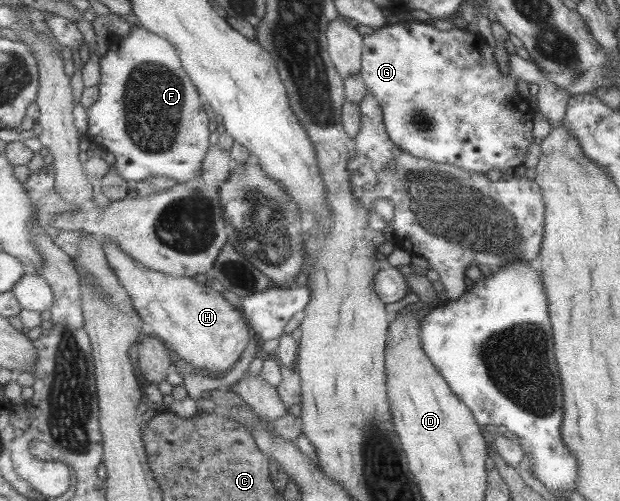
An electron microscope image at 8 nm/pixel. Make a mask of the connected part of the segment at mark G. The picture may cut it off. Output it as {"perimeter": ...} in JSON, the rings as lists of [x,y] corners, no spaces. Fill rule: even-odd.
{"perimeter":[[[410,18],[375,30],[365,37],[365,41],[362,77],[369,93],[383,107],[384,123],[390,138],[400,150],[411,156],[482,175],[490,169],[504,172],[508,167],[523,165],[526,148],[536,142],[531,133],[534,111],[531,103],[518,94],[516,81],[536,83],[539,112],[547,118],[550,127],[562,124],[570,93],[550,83],[531,59],[524,60],[515,53],[508,55],[510,71],[504,75],[496,66],[493,49],[480,34],[471,33],[466,28],[440,31],[430,24]]]}

